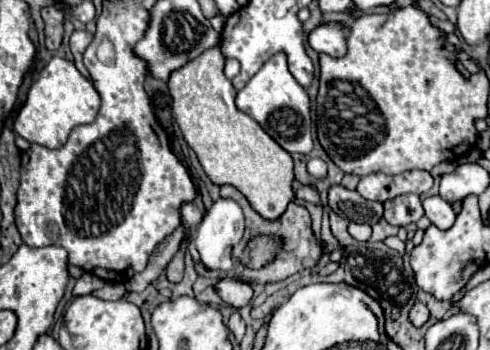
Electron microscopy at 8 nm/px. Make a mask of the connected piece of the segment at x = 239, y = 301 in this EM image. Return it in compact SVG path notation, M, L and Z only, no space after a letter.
M223 279L223 281L219 281L215 285L215 289L221 295L221 299L225 303L233 305L235 309L247 305L251 301L251 297L253 297L251 287L247 283L243 283L243 281L237 281L237 279Z

